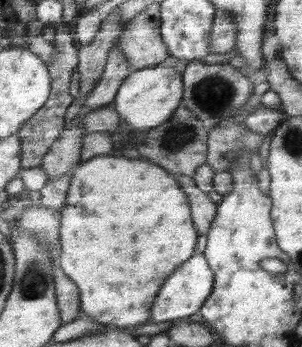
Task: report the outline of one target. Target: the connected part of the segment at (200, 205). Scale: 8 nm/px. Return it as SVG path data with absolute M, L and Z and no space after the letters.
M180 174L177 178L189 194L190 202L193 204L193 218L198 230L201 231L201 234L209 235L213 229L212 225L218 217L219 204L198 186L194 177Z

